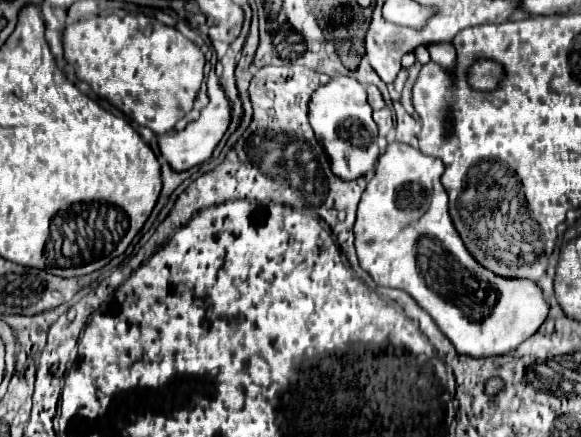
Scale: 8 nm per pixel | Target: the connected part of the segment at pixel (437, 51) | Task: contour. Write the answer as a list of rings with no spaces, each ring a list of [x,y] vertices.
[[[432,44],[428,48],[428,52],[430,52],[430,58],[434,62],[438,62],[440,66],[444,66],[444,68],[452,68],[454,66],[456,52],[454,52],[452,44]]]

